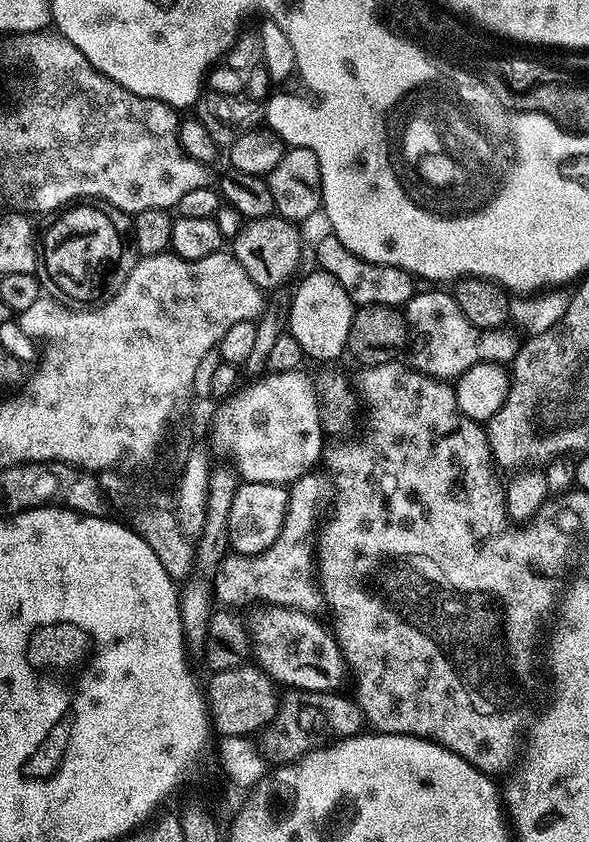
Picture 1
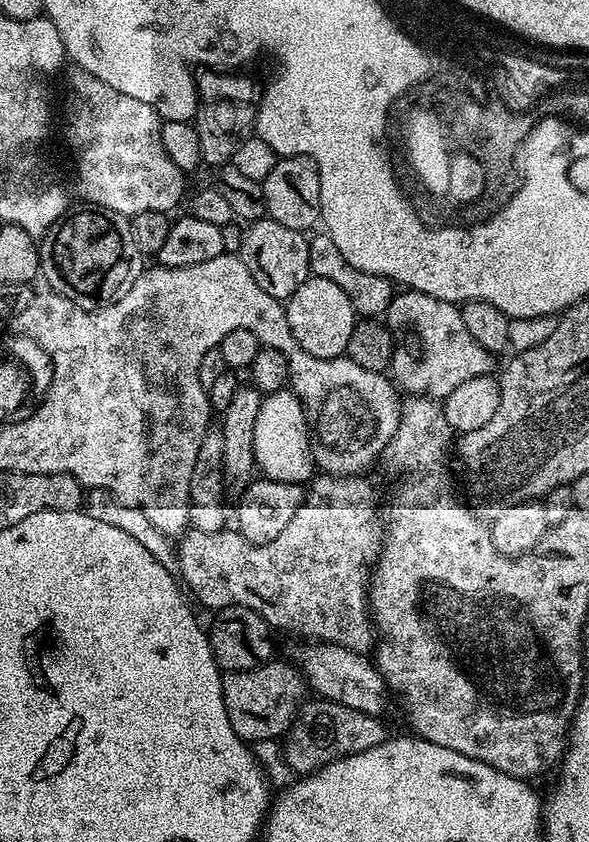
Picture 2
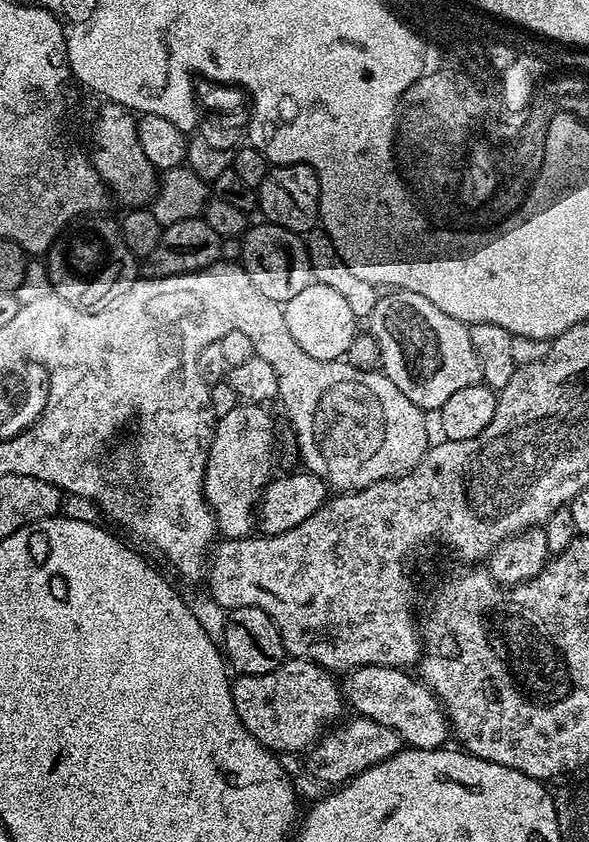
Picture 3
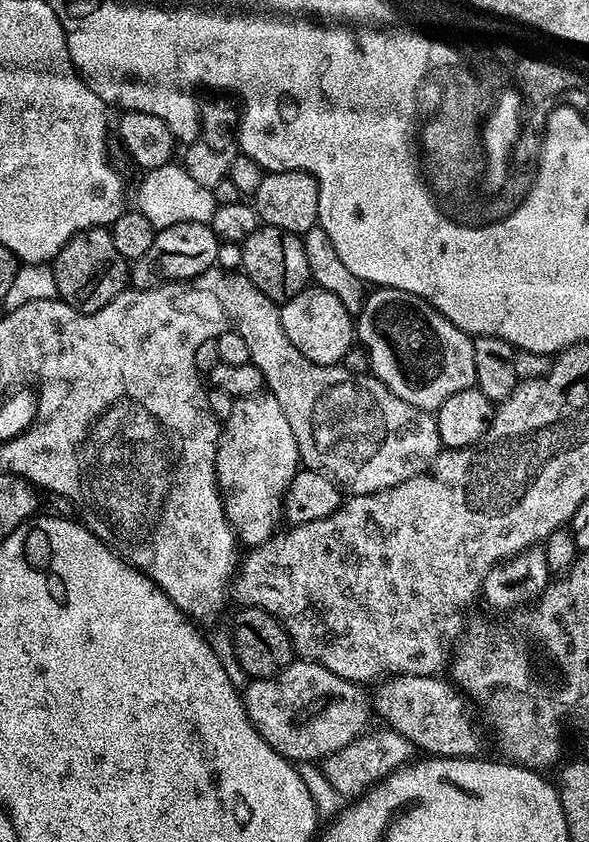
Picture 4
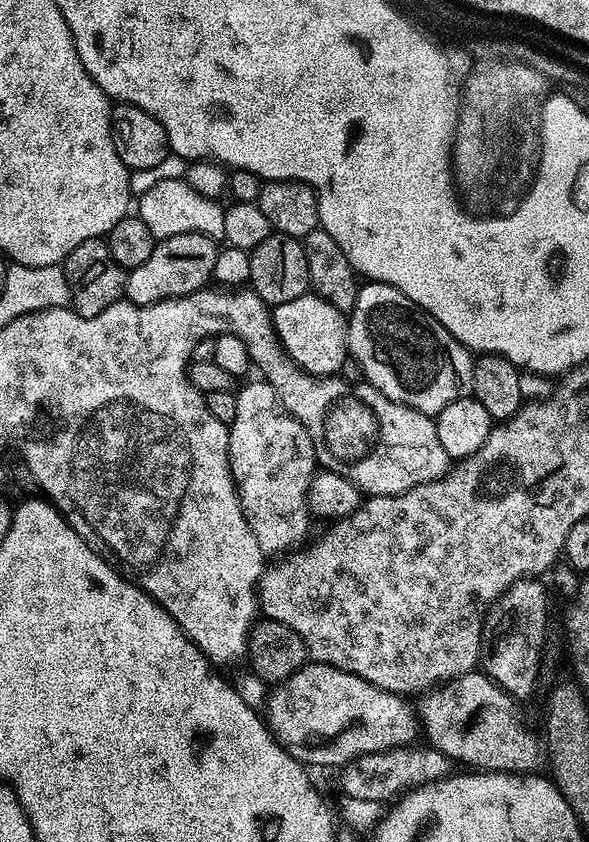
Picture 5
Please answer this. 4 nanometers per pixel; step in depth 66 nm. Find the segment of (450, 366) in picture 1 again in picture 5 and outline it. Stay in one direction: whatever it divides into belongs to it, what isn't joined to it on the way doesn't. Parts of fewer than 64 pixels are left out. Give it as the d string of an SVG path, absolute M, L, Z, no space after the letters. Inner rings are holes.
M364 282L359 285L356 309L348 316L348 351L351 359L362 366L367 383L394 402L417 408L433 418L450 406L450 402L472 391L473 353L458 343L430 313L422 311L406 294L389 284Z

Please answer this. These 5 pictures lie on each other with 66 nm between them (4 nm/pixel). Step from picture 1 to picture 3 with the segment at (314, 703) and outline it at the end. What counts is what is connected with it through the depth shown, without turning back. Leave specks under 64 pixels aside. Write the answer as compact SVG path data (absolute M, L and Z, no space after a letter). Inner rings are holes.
M353 715L351 719L345 719L343 722L337 723L331 730L325 731L319 741L307 749L306 771L321 785L347 784L359 772L390 758L402 747L400 736L394 734L394 730L390 730L390 726L382 726L382 722L374 722L365 716Z

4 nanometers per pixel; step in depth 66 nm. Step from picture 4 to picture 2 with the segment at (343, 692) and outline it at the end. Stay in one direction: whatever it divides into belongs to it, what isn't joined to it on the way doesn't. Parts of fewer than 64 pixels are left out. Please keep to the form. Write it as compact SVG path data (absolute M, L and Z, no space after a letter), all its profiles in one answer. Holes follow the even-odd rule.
M269 662L249 672L229 672L222 679L222 694L224 695L224 706L230 720L230 726L234 734L238 734L245 742L257 740L276 740L283 737L288 729L292 727L302 708L305 699L306 681L299 671L291 663L276 664Z

